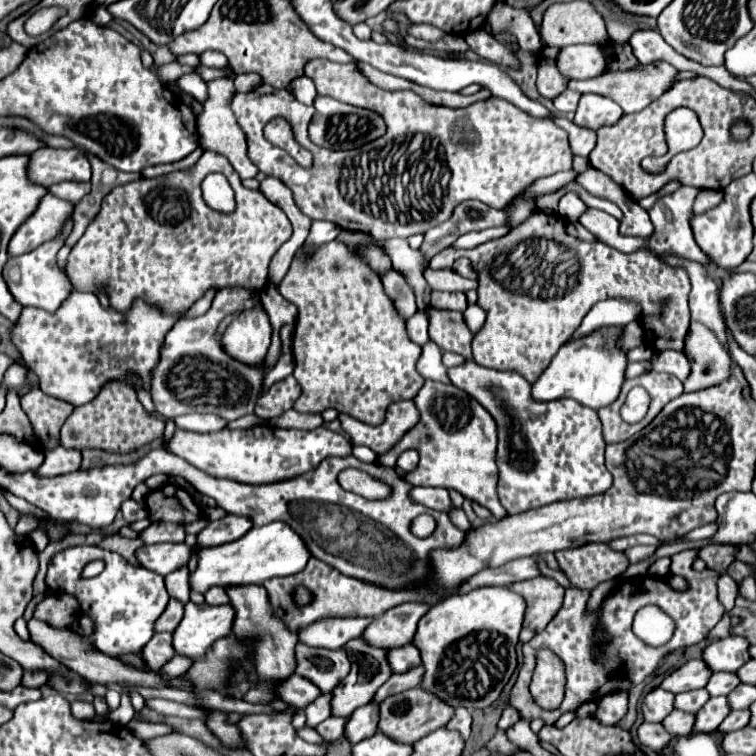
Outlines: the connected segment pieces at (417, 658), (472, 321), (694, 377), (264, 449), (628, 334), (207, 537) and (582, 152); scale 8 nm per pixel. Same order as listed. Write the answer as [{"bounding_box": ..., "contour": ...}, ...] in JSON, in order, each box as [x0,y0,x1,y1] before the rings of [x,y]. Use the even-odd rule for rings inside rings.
[{"bounding_box":[389,644,421,672],"contour":[[[405,644],[401,648],[389,650],[389,664],[393,672],[407,672],[409,668],[415,668],[421,664],[421,652],[415,644]]]},{"bounding_box":[463,304,485,332],"contour":[[[479,304],[467,306],[467,310],[465,310],[463,316],[465,316],[465,322],[467,322],[467,326],[469,326],[471,332],[477,332],[481,328],[481,324],[485,322],[485,310]]]},{"bounding_box":[683,324,731,392],"contour":[[[693,324],[685,336],[685,356],[691,366],[691,374],[683,382],[685,392],[713,386],[731,375],[731,359],[725,350],[713,340],[709,328]]]},{"bounding_box":[163,424,351,484],"contour":[[[269,424],[253,426],[247,429],[230,430],[200,434],[187,432],[177,428],[169,442],[163,442],[163,448],[195,468],[209,472],[217,478],[227,478],[243,482],[243,484],[269,484],[293,476],[301,472],[309,472],[317,468],[321,460],[327,456],[347,456],[351,454],[351,444],[337,432],[319,426],[315,430],[283,430]],[[271,448],[285,448],[285,450],[271,450]],[[277,452],[285,452],[283,456]]]},{"bounding_box":[621,322,645,350],"contour":[[[631,322],[625,326],[625,340],[621,340],[621,344],[625,344],[625,350],[631,350],[643,344],[643,336],[645,336],[643,326],[639,326],[639,322]]]},{"bounding_box":[197,514,253,546],"contour":[[[227,514],[221,520],[209,522],[199,534],[197,542],[201,546],[221,546],[225,542],[239,540],[253,528],[253,522],[247,516],[237,516],[237,514]]]},{"bounding_box":[553,118,595,158],"contour":[[[553,118],[553,122],[569,134],[569,144],[573,154],[587,158],[591,152],[591,142],[595,142],[595,132],[589,132],[589,128],[577,128],[571,120],[565,118]]]}]

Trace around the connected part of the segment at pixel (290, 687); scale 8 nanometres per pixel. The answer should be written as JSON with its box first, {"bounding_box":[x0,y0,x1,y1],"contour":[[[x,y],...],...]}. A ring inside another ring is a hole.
{"bounding_box":[275,674,321,708],"contour":[[[293,674],[285,680],[281,680],[277,686],[275,686],[275,696],[291,706],[297,706],[297,708],[305,708],[307,704],[311,704],[313,698],[317,698],[321,694],[321,690],[315,686],[315,684],[309,684],[309,680]]]}

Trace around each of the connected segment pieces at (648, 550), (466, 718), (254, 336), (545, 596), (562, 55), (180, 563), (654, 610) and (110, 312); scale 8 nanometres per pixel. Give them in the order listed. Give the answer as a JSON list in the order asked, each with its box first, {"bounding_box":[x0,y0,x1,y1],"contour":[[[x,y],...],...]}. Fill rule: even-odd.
[{"bounding_box":[625,546,655,564],"contour":[[[633,546],[633,548],[625,550],[627,558],[631,560],[631,564],[635,564],[635,562],[639,562],[639,560],[649,558],[653,552],[655,552],[655,548],[653,548],[653,546]]]},{"bounding_box":[447,708,471,740],"contour":[[[457,708],[455,710],[455,716],[449,720],[447,728],[449,730],[459,730],[461,736],[467,740],[469,738],[469,732],[471,732],[471,714],[465,708]]]},{"bounding_box":[221,308,273,364],"contour":[[[251,308],[231,322],[221,342],[229,356],[245,360],[245,364],[257,364],[257,360],[263,360],[269,350],[271,334],[273,326],[265,308]]]},{"bounding_box":[509,578,565,632],"contour":[[[531,578],[511,584],[509,588],[517,590],[525,598],[527,612],[523,626],[535,632],[541,632],[553,620],[553,616],[559,612],[563,604],[565,588],[561,588],[551,578]]]},{"bounding_box":[555,44,607,80],"contour":[[[575,44],[565,46],[555,58],[555,66],[563,76],[571,80],[587,80],[601,76],[607,66],[607,46],[599,44]]]},{"bounding_box":[137,542,201,576],"contour":[[[179,542],[179,544],[153,544],[153,546],[143,546],[141,550],[137,550],[137,560],[147,570],[153,570],[161,576],[167,576],[167,574],[187,566],[189,558],[193,554],[197,554],[199,550],[201,550],[199,544],[195,544],[191,548],[185,542]]]},{"bounding_box":[632,605,675,646],"contour":[[[649,605],[636,613],[632,630],[649,646],[663,646],[671,640],[675,632],[675,622],[661,608]]]},{"bounding_box":[11,292,183,406],"contour":[[[75,292],[57,312],[23,308],[21,320],[13,326],[11,336],[27,366],[39,376],[41,390],[47,396],[81,406],[91,402],[113,380],[137,390],[129,374],[141,378],[143,388],[149,392],[151,374],[159,364],[165,334],[181,318],[183,314],[165,314],[143,300],[135,300],[127,312],[117,312],[111,306],[101,308],[93,294]]]}]

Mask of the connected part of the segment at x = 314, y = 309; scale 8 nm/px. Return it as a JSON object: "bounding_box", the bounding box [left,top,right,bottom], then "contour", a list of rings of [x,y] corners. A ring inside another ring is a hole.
{"bounding_box":[279,240,425,426],"contour":[[[333,240],[317,248],[307,248],[303,244],[295,254],[289,272],[281,280],[279,292],[283,294],[283,298],[299,308],[293,332],[293,376],[303,392],[293,406],[297,412],[321,414],[327,408],[335,408],[337,412],[345,412],[365,424],[379,426],[385,420],[385,412],[391,402],[413,400],[413,396],[425,382],[415,368],[421,356],[421,346],[409,340],[405,318],[385,294],[383,282],[377,272],[369,268],[369,264],[357,254],[353,254],[343,242]]]}

